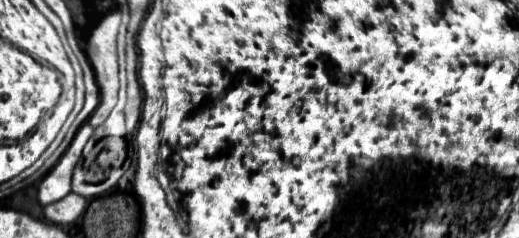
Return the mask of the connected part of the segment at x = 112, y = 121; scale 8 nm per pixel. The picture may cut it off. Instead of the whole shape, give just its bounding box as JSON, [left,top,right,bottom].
[90,56,126,142]

